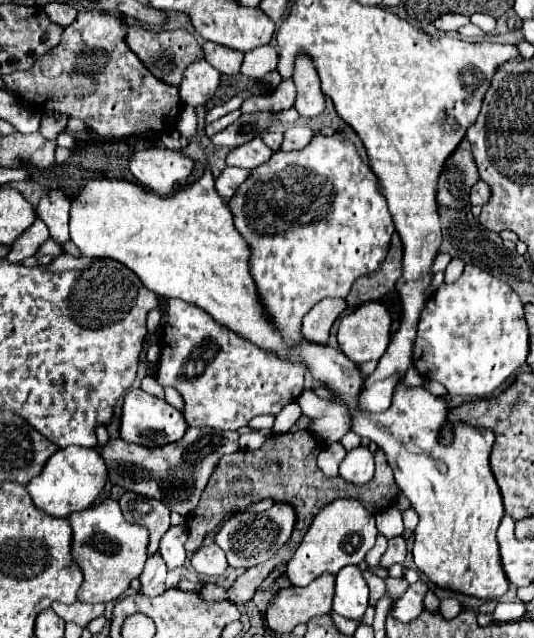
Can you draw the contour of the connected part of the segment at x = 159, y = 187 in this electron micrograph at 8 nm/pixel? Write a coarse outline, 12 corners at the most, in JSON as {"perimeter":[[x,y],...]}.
{"perimeter":[[174,149],[134,151],[128,167],[158,195],[186,183],[194,161]]}

